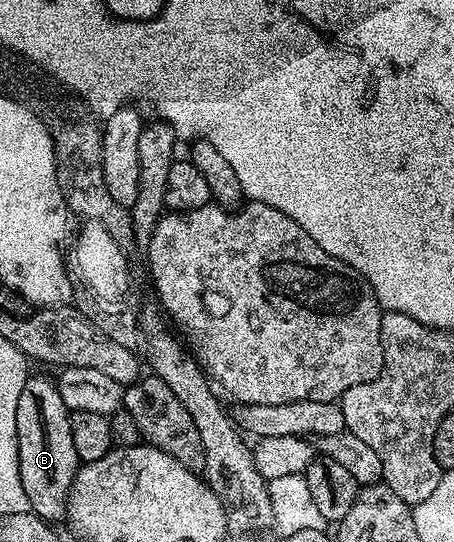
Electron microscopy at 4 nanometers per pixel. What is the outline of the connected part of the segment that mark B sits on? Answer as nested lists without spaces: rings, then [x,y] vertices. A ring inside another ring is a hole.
[[[28,375],[17,406],[19,419],[19,466],[21,484],[29,494],[31,511],[43,521],[62,521],[67,514],[67,495],[81,467],[73,447],[71,412],[61,398],[56,381],[47,376]]]

